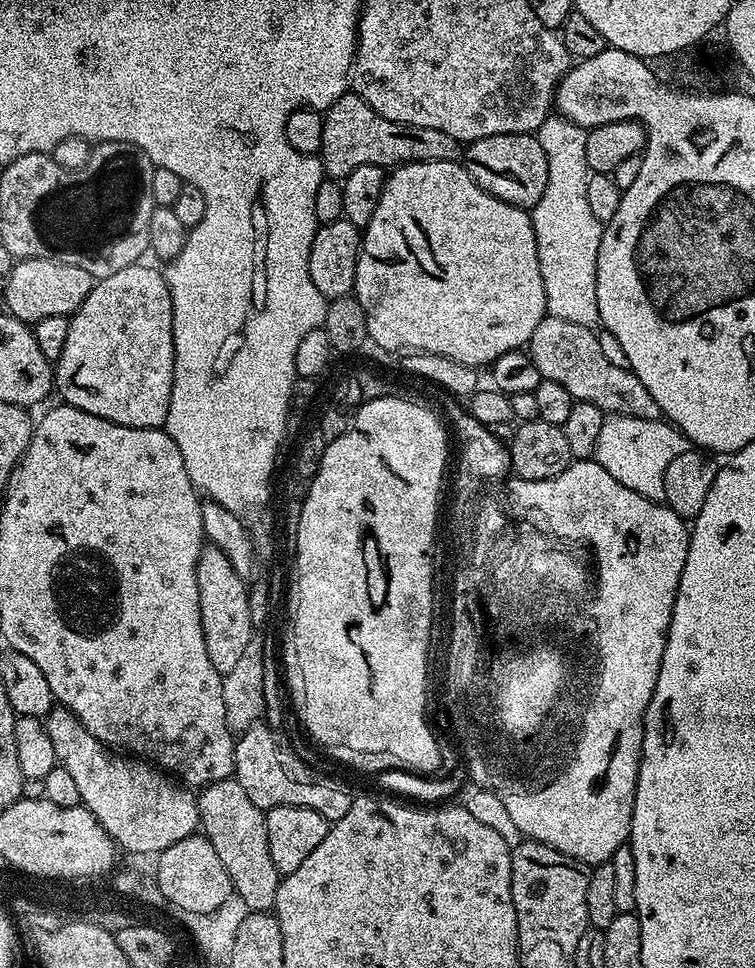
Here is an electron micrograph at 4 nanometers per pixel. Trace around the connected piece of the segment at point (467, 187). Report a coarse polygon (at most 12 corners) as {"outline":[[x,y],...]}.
{"outline":[[402,164],[354,295],[388,352],[490,366],[548,311],[531,215]]}

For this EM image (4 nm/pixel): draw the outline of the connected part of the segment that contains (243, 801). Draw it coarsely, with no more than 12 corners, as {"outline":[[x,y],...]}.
{"outline":[[235,778],[199,789],[202,834],[248,912],[281,882],[265,809]]}

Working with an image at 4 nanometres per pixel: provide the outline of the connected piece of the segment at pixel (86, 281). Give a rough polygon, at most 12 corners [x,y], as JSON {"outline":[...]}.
{"outline":[[16,260],[3,281],[7,315],[31,326],[71,317],[94,278],[82,266]]}

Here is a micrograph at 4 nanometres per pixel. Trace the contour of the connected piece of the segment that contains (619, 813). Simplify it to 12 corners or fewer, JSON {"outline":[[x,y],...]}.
{"outline":[[588,738],[576,776],[512,800],[521,837],[585,866],[632,835],[636,748]]}

